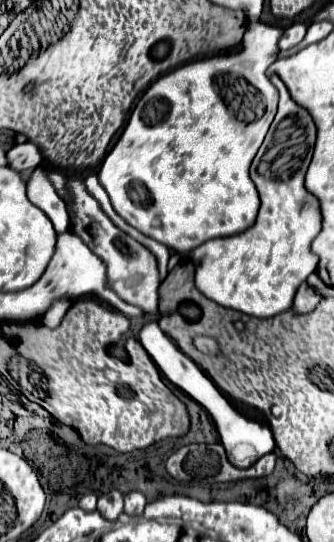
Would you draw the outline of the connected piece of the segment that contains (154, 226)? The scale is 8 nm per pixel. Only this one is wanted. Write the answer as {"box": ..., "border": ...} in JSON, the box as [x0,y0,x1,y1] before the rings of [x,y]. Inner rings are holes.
{"box":[97,21,283,253],"border":[[[255,21],[247,27],[239,53],[215,55],[181,65],[153,81],[137,99],[121,137],[97,171],[113,209],[131,227],[169,249],[187,253],[209,239],[241,233],[255,223],[259,195],[249,177],[249,165],[277,111],[279,93],[269,81],[267,69],[277,61],[281,35],[283,27]]]}

